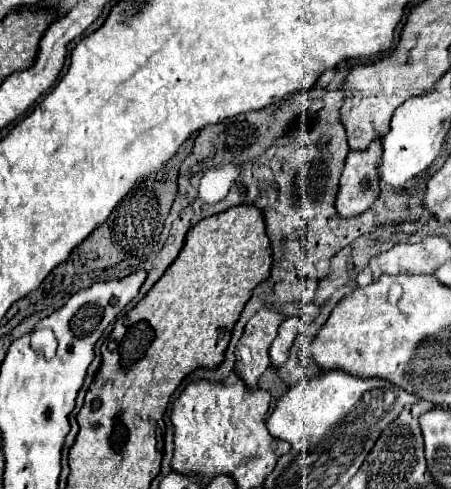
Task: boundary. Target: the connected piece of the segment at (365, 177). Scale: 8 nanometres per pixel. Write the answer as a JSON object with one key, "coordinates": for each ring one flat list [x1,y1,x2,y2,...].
{"coordinates":[[374,140,364,152,350,152,340,176,336,194,336,210,340,218,360,216,370,210,380,196,378,160,382,156,382,142]]}

